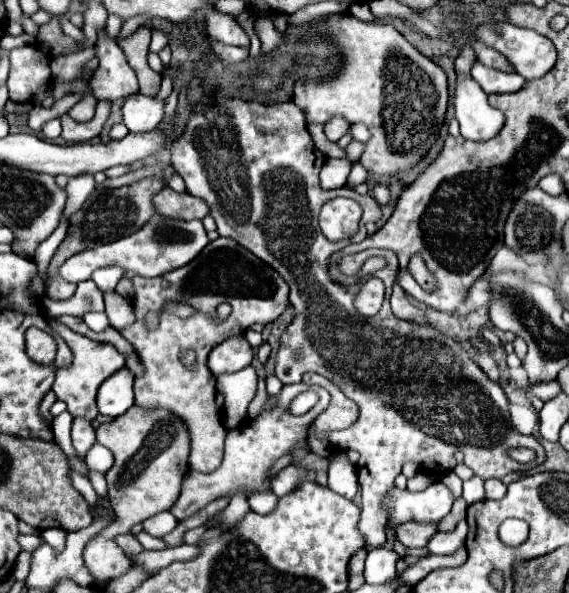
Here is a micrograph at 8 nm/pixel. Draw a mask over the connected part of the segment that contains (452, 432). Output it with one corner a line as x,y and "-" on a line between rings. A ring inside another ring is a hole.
228,98
218,102
216,106
202,106
188,120
184,134
172,144
172,168
184,178
188,194
202,198
206,200
206,204
210,204
210,216
216,220
218,234
232,238
246,250
254,252
254,256
272,266
290,288
290,304
296,314
280,340
280,350
276,356
276,376
282,380
282,384
294,384
300,382
304,372
316,372
332,380
346,396
350,396
350,400
360,406
360,416
350,428
342,432
330,432
328,436
330,444
336,450
348,448
360,452
356,472
362,486
362,518
358,528
366,540
366,546
378,548
386,542
384,528
387,525
387,512
383,506
384,498
390,494
390,488
394,488
396,476
406,462
416,462
424,472
450,472
456,466
454,454
462,452
464,464
472,468
476,476
488,480
504,478
508,472
522,470
522,464
508,456
510,448
532,448
536,452
534,464
542,464
546,460
546,454
542,444
534,436
524,436
514,430
504,390
480,370
480,366
468,356
466,350
458,346
454,338
434,328
422,328
414,322
398,320
392,314
390,296
399,270
394,252
388,252
388,256
384,256
386,266
372,274
380,278
386,286
382,310
372,318
364,318
354,310
352,298
358,292
360,282
354,286
334,282
328,274
328,260
334,252
342,250
342,246
346,248
350,242
360,242
360,234
366,234
364,224
376,222
382,212
380,204
370,194
362,196
348,188
330,192
320,190
318,172
320,162
324,160
324,154
316,150
312,136
306,128
304,112
294,102
264,106
258,102
-
270,174
272,184
266,184
266,178
270,178
-
332,196
352,198
364,210
364,220
360,220
358,234
338,244
330,244
318,228
318,212
322,204
326,204

